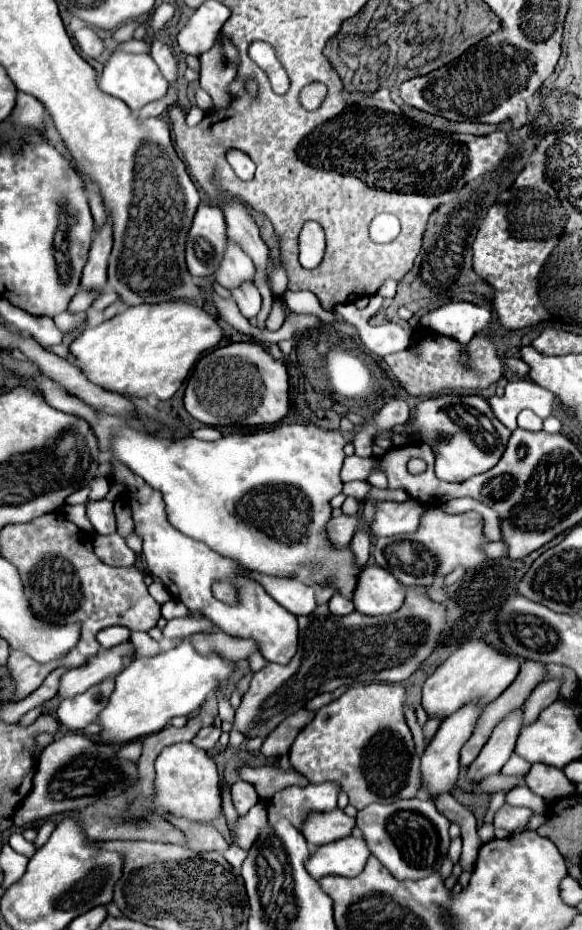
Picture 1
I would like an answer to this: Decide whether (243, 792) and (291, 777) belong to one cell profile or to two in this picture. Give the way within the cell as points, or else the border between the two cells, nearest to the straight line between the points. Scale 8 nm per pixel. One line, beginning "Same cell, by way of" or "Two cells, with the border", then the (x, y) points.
Two cells, with the border (241, 779), (248, 781), (255, 787), (260, 800)

